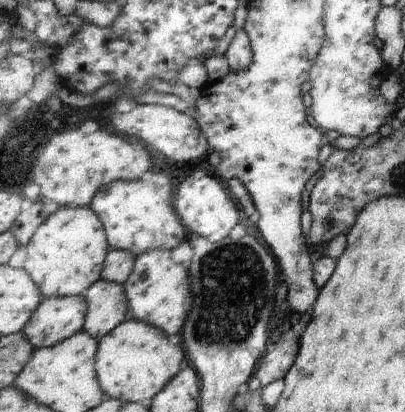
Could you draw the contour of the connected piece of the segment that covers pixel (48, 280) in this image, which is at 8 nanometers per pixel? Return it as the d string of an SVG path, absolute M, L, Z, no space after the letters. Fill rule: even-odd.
M90 206L62 207L48 217L24 249L26 260L23 268L31 274L44 297L80 297L102 278L110 250L107 231L95 210Z

